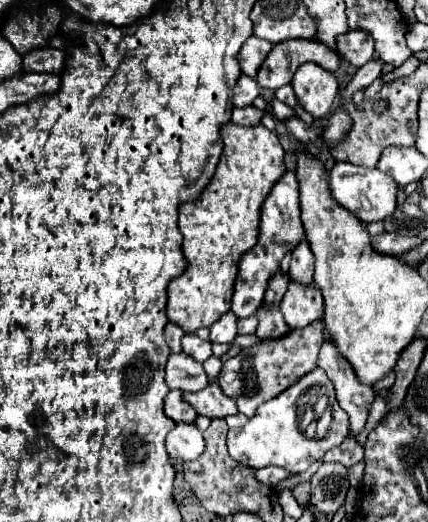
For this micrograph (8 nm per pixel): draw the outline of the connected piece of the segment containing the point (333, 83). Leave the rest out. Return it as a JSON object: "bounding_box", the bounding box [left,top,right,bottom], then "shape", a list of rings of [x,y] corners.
{"bounding_box":[291,63,337,119],"shape":[[[303,63],[293,81],[291,81],[297,103],[311,113],[313,119],[325,119],[331,113],[335,95],[337,95],[337,79],[331,71],[315,65],[315,63]]]}

